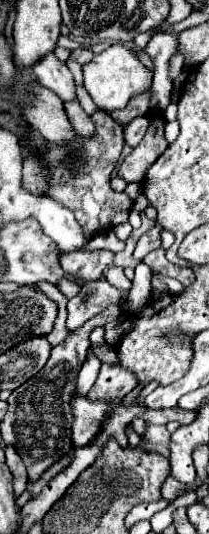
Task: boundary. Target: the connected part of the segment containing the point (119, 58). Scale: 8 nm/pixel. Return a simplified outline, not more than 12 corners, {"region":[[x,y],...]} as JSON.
{"region":[[113,44],[83,66],[99,110],[119,110],[151,84],[131,50]]}

